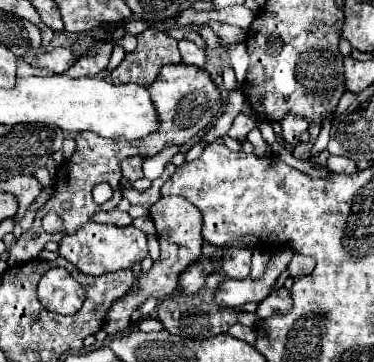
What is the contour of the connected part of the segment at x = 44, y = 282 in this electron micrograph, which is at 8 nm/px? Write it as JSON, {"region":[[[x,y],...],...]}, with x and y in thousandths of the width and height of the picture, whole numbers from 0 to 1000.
{"region":[[[131,746],[104,779],[104,829],[152,867],[201,867],[227,834],[227,796],[179,746]]]}

